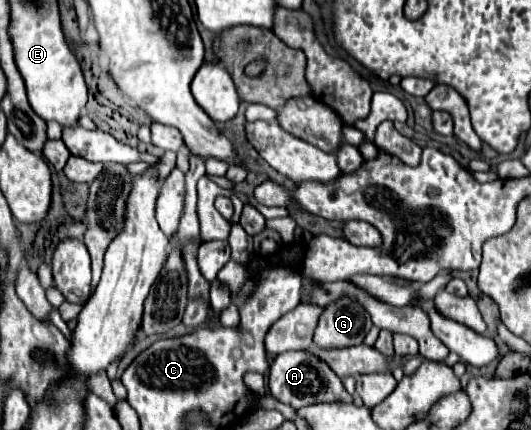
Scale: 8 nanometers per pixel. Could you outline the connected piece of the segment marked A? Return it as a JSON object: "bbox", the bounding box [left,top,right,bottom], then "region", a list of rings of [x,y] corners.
{"bbox":[267,351,353,409],"region":[[[287,351],[277,355],[269,369],[267,385],[275,399],[279,399],[285,405],[291,405],[293,409],[301,409],[313,403],[331,403],[331,401],[353,403],[351,395],[343,389],[341,379],[329,369],[329,365],[305,351]]]}

